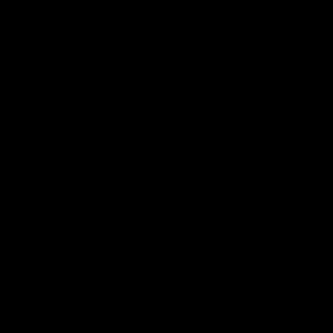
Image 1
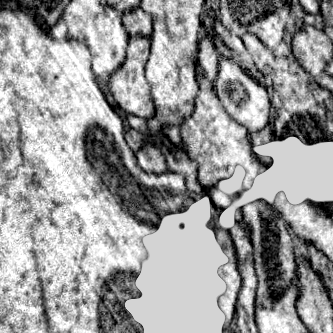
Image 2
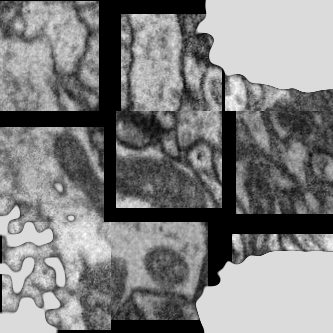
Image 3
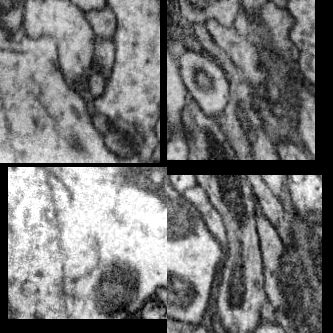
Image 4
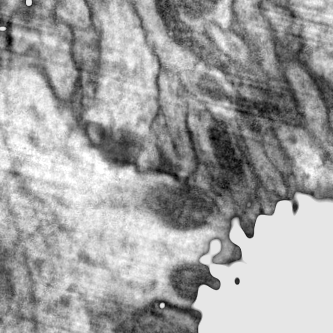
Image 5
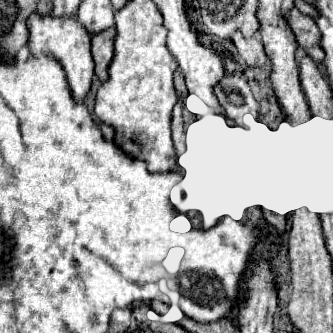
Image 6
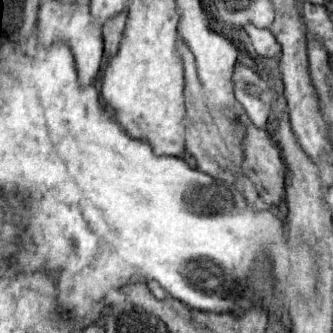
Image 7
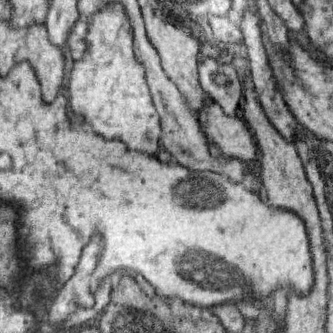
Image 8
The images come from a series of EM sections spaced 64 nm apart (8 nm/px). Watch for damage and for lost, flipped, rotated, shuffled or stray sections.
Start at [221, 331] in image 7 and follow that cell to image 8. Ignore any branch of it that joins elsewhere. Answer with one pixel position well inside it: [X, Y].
[230, 317]

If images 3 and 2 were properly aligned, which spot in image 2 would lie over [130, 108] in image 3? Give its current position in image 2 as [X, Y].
[148, 109]

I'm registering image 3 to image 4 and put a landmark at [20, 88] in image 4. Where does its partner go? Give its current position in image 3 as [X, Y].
[15, 93]

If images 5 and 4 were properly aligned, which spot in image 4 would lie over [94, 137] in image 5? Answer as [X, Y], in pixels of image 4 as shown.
[99, 128]

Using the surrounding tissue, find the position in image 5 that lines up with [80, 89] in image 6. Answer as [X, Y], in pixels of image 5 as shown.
[64, 97]

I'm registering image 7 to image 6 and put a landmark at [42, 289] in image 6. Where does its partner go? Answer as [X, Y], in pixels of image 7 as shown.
[39, 267]

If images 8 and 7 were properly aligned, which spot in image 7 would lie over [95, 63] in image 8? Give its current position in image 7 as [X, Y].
[132, 60]

